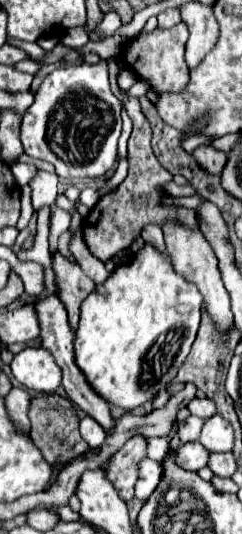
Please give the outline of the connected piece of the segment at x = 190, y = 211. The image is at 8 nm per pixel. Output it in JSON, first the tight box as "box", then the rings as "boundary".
{"box":[82,90,200,262],"boundary":[[[122,90],[122,94],[124,94],[124,108],[134,122],[134,130],[128,140],[128,164],[130,164],[128,176],[116,190],[112,190],[104,198],[100,198],[98,204],[90,210],[86,222],[82,222],[84,242],[90,248],[90,252],[96,258],[100,258],[102,262],[112,258],[116,252],[130,248],[132,240],[140,236],[140,232],[146,224],[162,226],[166,220],[170,220],[170,222],[182,222],[192,228],[200,228],[200,220],[198,220],[198,214],[194,208],[164,204],[164,198],[168,198],[168,194],[164,192],[164,184],[168,184],[172,180],[172,174],[162,168],[162,164],[158,162],[158,158],[152,152],[152,146],[150,146],[152,128],[150,128],[150,122],[146,120],[146,116],[142,114],[138,98],[128,96],[124,90]]]}

